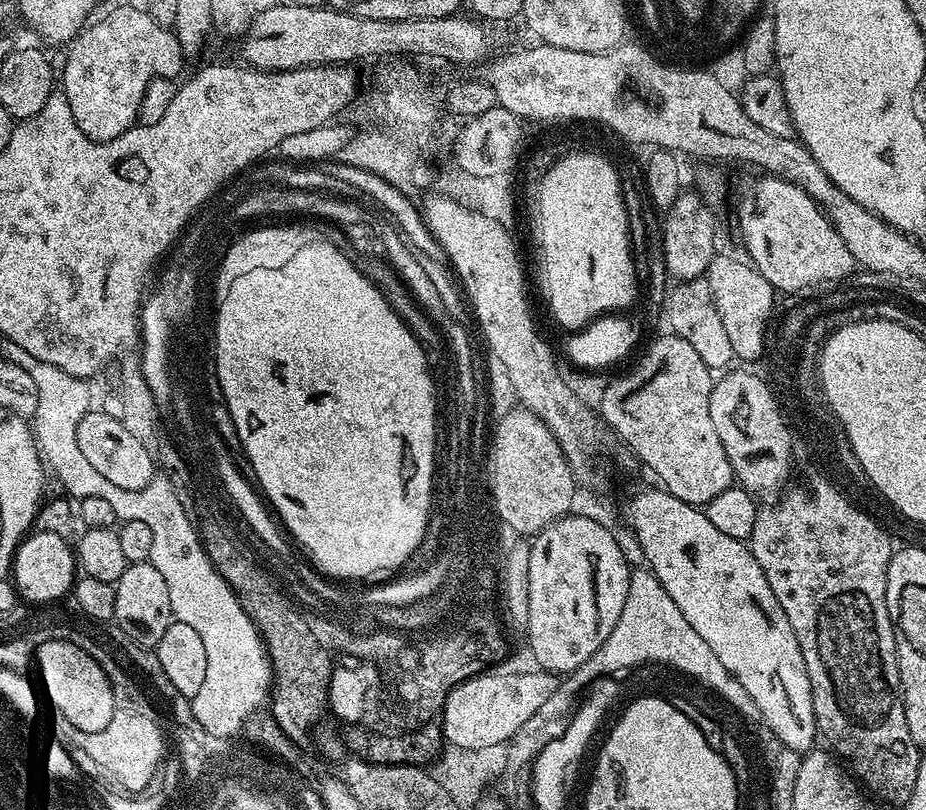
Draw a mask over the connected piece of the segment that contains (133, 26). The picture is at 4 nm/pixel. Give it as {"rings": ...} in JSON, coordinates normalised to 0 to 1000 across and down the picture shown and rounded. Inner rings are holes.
{"rings":[[[154,9],[125,10],[118,20],[110,21],[105,30],[96,28],[86,43],[77,51],[73,62],[73,70],[69,74],[67,112],[71,116],[71,126],[76,126],[76,141],[80,141],[84,160],[89,160],[89,165],[93,165],[98,173],[122,173],[139,163],[152,147],[151,132],[156,128],[160,102],[167,94],[192,93],[194,83],[201,78],[189,38],[166,27],[166,22],[162,22],[162,17]]]}

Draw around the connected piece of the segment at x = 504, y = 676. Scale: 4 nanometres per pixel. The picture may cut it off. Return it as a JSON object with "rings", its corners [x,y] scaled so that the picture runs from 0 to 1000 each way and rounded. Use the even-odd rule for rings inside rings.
{"rings":[[[527,827],[495,846],[481,864],[477,890],[478,912],[490,922],[505,922],[513,926],[551,912],[562,898],[578,885],[581,872],[585,872],[585,867],[590,867],[590,862],[594,862],[594,857],[598,857],[600,851],[603,840],[597,831],[586,827],[578,828],[565,835],[567,830],[562,827],[545,827],[542,831]]]}

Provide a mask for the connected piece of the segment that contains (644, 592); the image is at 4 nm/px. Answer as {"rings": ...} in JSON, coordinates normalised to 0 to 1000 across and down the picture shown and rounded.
{"rings":[[[702,704],[695,706],[684,705],[678,712],[678,732],[676,733],[676,748],[672,748],[672,758],[667,758],[667,768],[663,778],[659,778],[659,788],[650,793],[650,798],[637,814],[629,817],[621,827],[612,831],[608,836],[610,842],[620,840],[629,827],[631,827],[631,840],[629,848],[634,851],[636,844],[644,836],[649,836],[650,831],[658,826],[670,825],[671,821],[679,817],[697,815],[697,812],[712,812],[713,815],[725,816],[726,807],[734,802],[737,790],[741,790],[737,783],[739,775],[745,778],[745,768],[737,763],[737,753],[728,748],[728,738],[719,733],[715,719]]]}

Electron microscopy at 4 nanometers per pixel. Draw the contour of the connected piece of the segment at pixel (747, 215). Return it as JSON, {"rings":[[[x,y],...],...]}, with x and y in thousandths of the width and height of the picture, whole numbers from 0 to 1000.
{"rings":[[[821,215],[799,237],[799,253],[795,257],[795,277],[799,280],[799,296],[803,300],[807,320],[832,348],[839,362],[864,360],[867,356],[877,356],[880,351],[898,351],[902,346],[911,346],[927,327],[922,314],[914,309],[914,299],[905,289],[898,273],[890,264],[890,258],[862,230],[852,222],[846,222],[835,215]]]}

